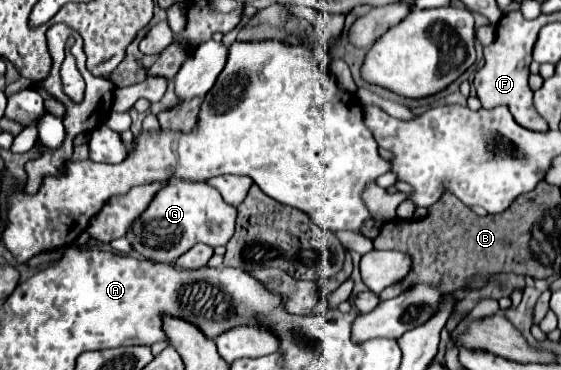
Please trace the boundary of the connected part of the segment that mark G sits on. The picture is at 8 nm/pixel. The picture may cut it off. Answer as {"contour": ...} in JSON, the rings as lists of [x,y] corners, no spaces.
{"contour":[[[177,182],[161,188],[129,234],[133,250],[155,262],[175,262],[197,242],[211,248],[225,246],[235,232],[237,208],[223,202],[221,194],[205,182]]]}

